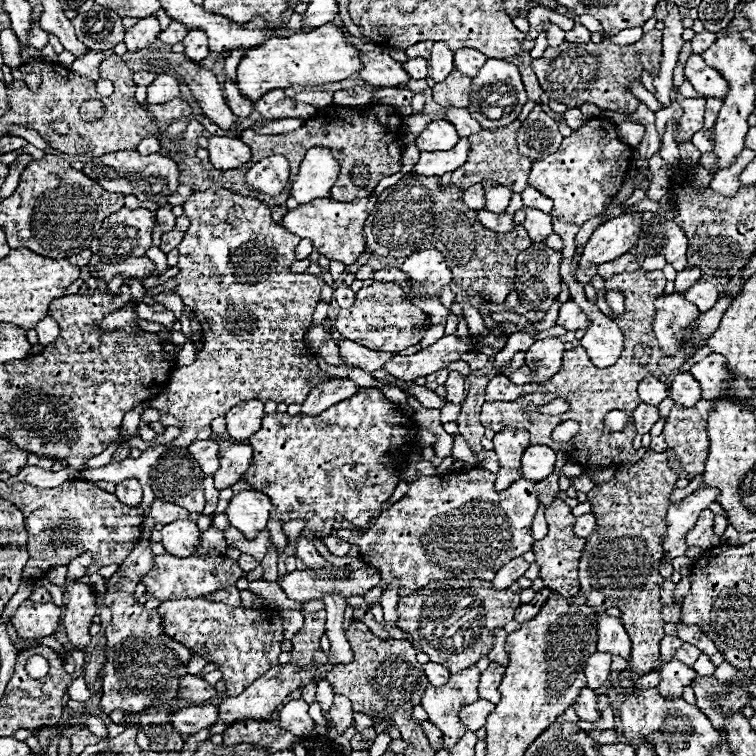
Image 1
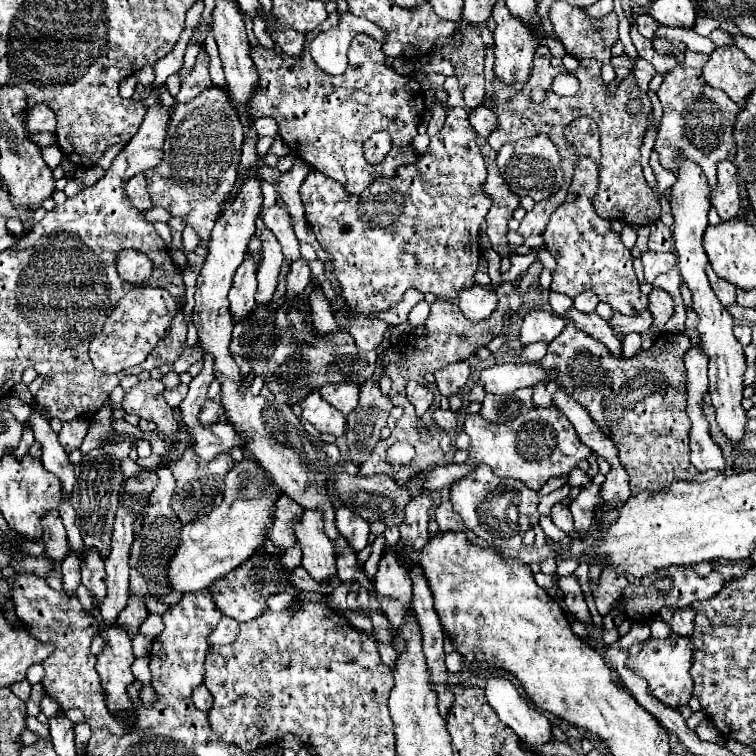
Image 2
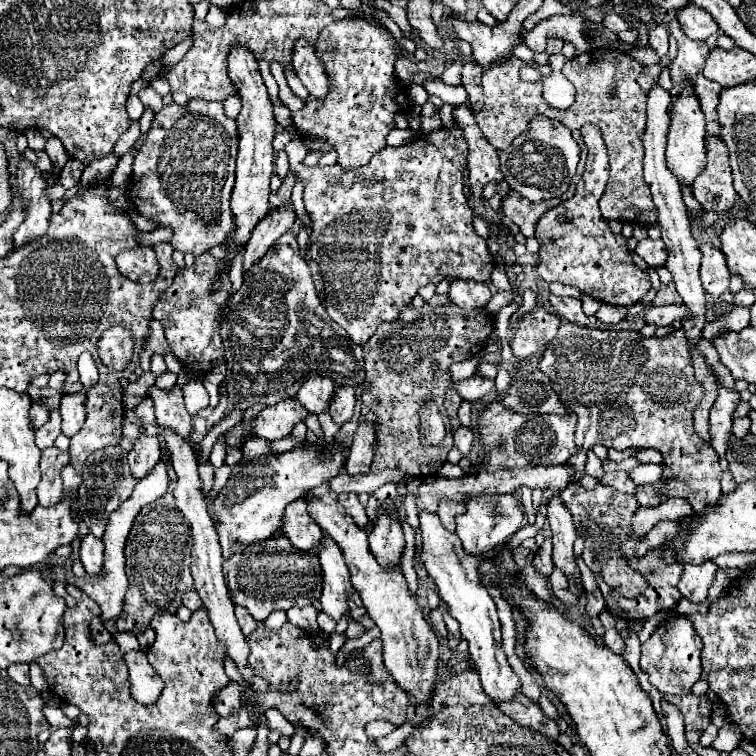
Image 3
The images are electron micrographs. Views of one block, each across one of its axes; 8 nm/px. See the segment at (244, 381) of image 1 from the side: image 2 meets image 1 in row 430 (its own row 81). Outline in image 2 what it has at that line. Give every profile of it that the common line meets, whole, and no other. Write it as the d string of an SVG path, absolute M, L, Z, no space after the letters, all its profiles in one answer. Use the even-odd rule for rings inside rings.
M202 50L198 54L198 60L196 60L196 66L192 68L192 72L180 80L182 86L180 86L180 92L174 96L176 102L190 102L200 92L204 92L206 88L212 86L212 80L208 76L208 62L210 60L208 60L206 52Z

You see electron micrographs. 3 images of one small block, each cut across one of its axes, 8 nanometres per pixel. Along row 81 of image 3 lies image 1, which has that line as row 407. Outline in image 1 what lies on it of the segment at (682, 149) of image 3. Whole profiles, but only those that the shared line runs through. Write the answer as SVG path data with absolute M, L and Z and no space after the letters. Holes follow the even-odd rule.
M680 372L680 374L676 374L676 378L672 380L670 398L672 398L676 404L682 404L682 406L686 406L686 408L692 408L692 406L700 400L700 384L692 378L692 374Z

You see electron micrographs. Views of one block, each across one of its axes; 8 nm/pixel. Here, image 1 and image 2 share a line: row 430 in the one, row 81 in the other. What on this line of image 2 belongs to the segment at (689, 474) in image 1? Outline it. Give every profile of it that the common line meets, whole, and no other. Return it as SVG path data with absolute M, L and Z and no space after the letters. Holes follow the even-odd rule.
M686 50L684 64L670 70L658 90L658 98L664 106L662 126L656 136L656 150L660 154L660 164L674 174L678 172L676 158L684 156L702 168L706 174L710 192L716 188L716 166L722 160L736 158L736 142L734 142L734 124L740 106L734 104L724 92L714 90L706 84L702 68L708 62L708 54L698 54Z

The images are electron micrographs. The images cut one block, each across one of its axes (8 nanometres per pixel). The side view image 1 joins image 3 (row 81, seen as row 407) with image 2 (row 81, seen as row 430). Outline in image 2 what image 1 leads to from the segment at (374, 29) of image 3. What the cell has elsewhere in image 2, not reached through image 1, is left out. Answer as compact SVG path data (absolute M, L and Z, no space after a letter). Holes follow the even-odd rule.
M320 29L306 34L306 44L300 56L278 54L262 44L250 48L250 58L258 70L258 86L250 98L248 114L252 118L274 118L278 122L278 134L284 144L300 160L314 170L334 178L344 186L348 194L364 192L378 178L392 178L396 170L418 160L418 152L412 148L418 124L422 122L422 88L414 78L396 74L384 66L382 44L366 34L356 34L348 50L348 68L342 76L324 74L310 56L310 42ZM378 130L386 130L392 136L392 152L378 166L372 166L364 158L364 140Z

